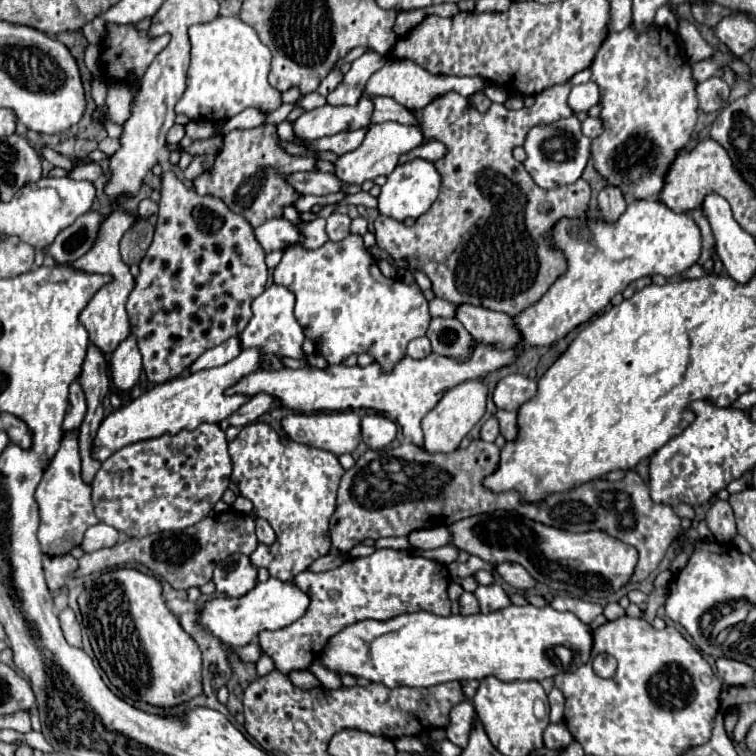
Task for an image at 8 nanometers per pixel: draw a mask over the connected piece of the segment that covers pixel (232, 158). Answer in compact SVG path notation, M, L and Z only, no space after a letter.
M259 126L251 130L233 130L223 136L225 146L217 154L215 166L211 172L203 172L203 176L195 178L195 192L199 196L215 196L221 198L235 214L241 214L253 228L263 224L265 220L279 218L281 208L293 204L299 196L287 182L285 176L297 170L315 170L315 158L299 158L289 156L279 148L279 138L275 126Z

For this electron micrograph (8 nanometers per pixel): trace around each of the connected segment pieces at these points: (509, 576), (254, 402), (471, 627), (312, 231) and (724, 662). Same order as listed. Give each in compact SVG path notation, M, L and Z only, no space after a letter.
M503 562L497 566L497 572L505 582L509 582L517 590L529 590L535 586L535 578L521 566L513 562Z
M257 394L253 398L249 398L237 412L233 412L229 418L225 418L219 426L223 430L227 430L229 426L237 426L237 428L243 428L251 422L255 422L261 414L265 414L271 406L275 406L275 400L269 396L269 394Z
M507 606L491 614L471 614L471 616L437 616L431 612L399 614L389 620L361 620L345 626L341 632L329 638L323 648L321 666L343 676L365 678L369 682L395 686L425 688L451 680L483 680L487 676L497 676L501 682L515 680L543 680L553 678L559 672L573 672L591 658L591 628L585 626L571 612L557 612L551 606Z
M315 218L313 222L303 222L303 224L297 224L303 240L297 242L299 246L307 248L307 250L317 250L321 248L329 238L327 238L327 232L325 232L325 218Z
M717 658L717 672L719 676L723 678L723 682L727 686L741 686L741 684L747 684L753 680L753 668L745 662L737 662L737 660L731 660L731 658Z

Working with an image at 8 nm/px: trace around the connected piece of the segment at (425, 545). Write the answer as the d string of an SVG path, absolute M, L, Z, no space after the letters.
M437 526L437 528L427 528L427 530L415 530L407 536L407 540L413 548L431 550L431 548L451 544L451 534L447 532L445 526Z

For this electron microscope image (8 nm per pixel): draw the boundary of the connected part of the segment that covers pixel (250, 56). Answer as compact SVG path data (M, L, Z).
M217 16L207 24L189 28L191 64L187 72L187 90L175 106L177 114L185 114L195 122L221 122L245 108L259 108L271 114L281 106L281 94L269 86L271 52L261 44L257 32L239 16Z

